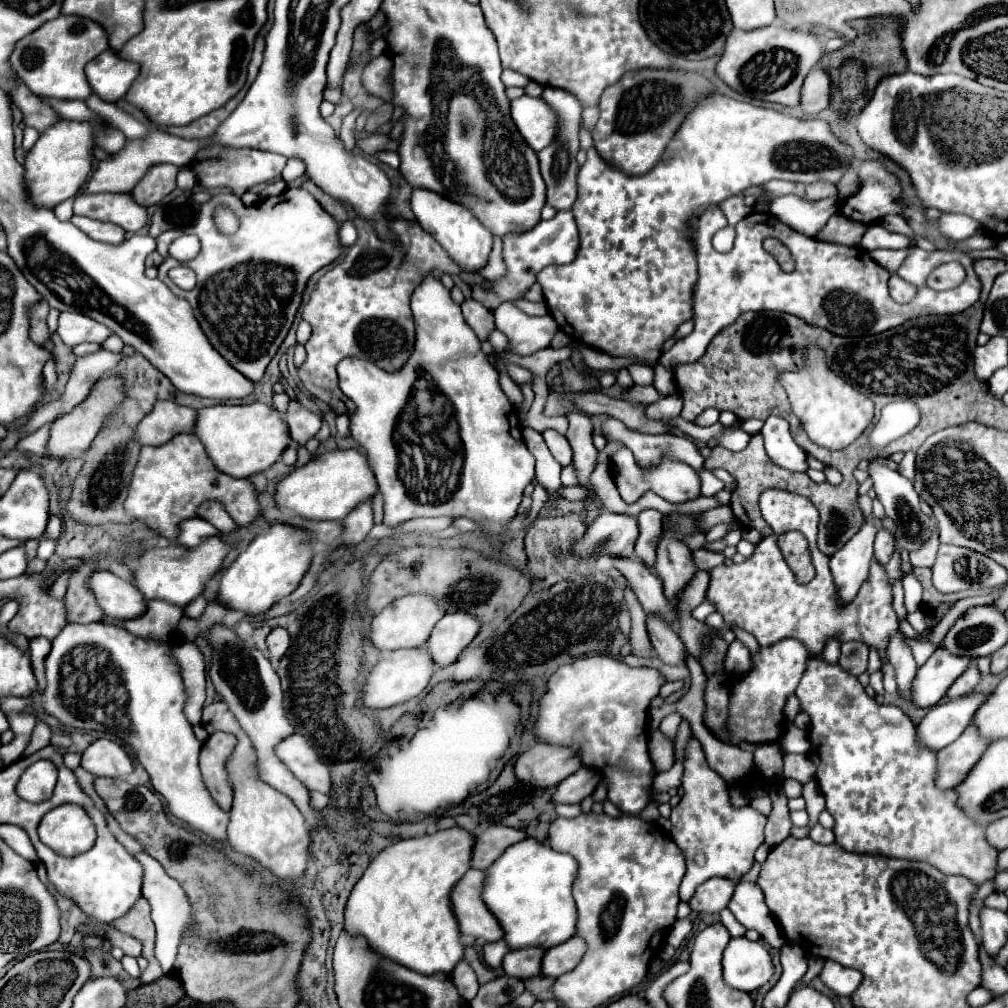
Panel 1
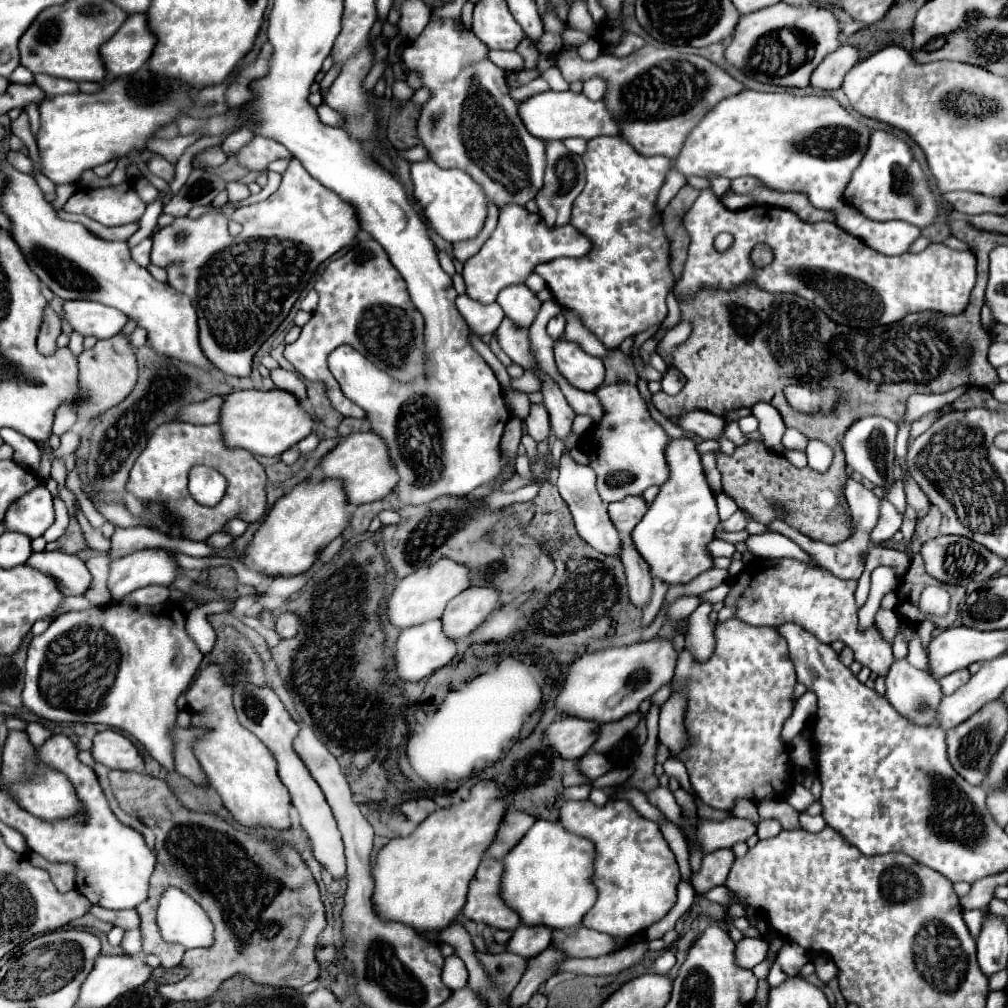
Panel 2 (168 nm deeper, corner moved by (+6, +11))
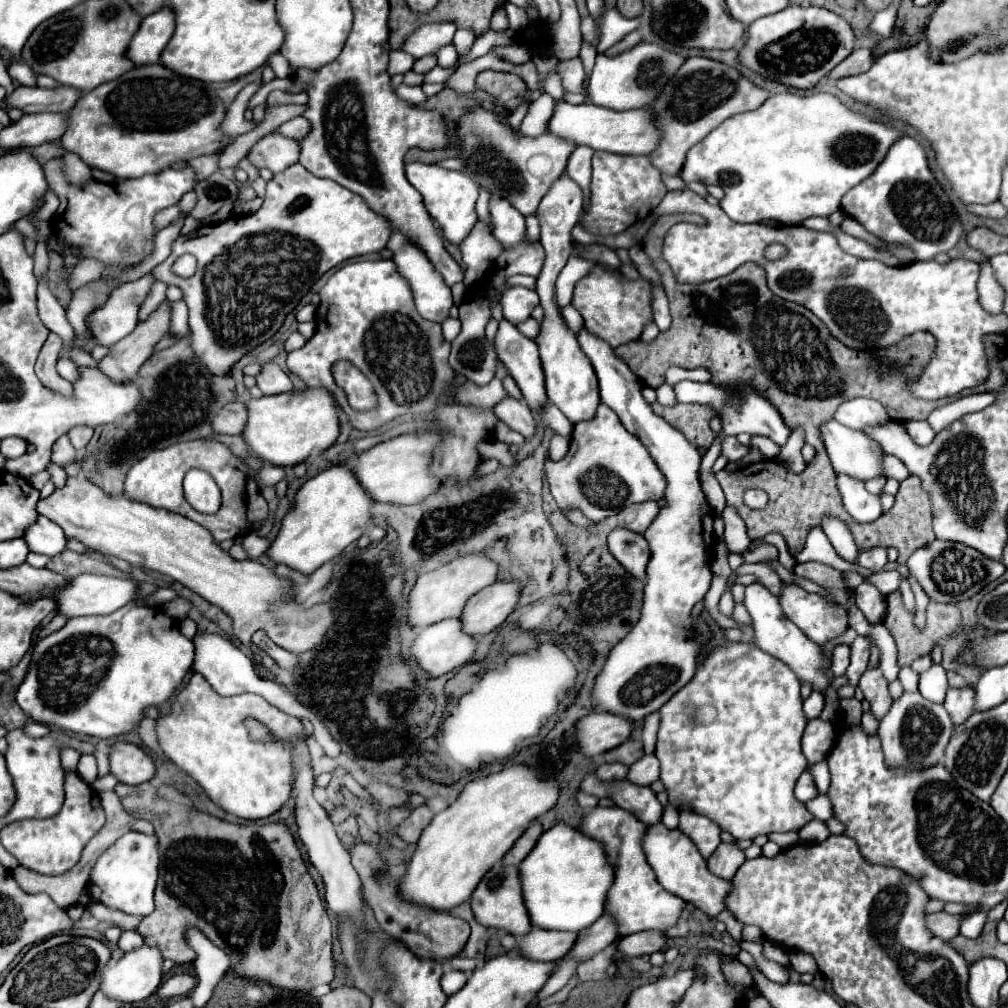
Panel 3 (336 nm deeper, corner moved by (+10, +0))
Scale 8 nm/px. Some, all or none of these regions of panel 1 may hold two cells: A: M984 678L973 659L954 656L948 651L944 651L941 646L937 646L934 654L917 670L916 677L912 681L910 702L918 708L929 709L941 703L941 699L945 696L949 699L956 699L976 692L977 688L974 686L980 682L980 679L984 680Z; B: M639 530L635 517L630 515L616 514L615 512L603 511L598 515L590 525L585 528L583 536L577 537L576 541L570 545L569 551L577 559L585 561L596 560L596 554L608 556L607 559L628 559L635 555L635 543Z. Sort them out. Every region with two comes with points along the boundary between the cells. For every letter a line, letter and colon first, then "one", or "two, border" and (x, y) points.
A: two, border (973, 661), (947, 688), (946, 695)
B: one

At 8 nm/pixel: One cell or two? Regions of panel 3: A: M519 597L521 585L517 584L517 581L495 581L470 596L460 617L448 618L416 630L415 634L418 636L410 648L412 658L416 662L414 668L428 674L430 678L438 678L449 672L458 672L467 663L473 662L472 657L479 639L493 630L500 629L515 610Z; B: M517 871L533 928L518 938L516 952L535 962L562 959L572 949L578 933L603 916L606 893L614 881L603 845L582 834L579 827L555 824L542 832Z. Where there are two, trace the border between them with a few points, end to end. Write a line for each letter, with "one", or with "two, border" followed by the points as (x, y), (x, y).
A: two, border (459, 617), (461, 629), (478, 639)
B: two, border (533, 927), (571, 931), (577, 934)

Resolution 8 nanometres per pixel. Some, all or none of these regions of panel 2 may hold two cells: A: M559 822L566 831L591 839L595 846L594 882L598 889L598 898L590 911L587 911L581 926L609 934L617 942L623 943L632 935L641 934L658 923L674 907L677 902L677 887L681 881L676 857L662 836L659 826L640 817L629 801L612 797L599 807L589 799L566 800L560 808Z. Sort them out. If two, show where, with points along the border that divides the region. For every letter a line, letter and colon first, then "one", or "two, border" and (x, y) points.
A: one

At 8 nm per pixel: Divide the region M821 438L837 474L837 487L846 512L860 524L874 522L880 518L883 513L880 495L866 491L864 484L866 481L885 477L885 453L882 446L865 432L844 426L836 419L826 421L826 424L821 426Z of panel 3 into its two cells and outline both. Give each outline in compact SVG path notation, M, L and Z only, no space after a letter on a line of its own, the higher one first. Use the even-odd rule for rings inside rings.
M832 419L821 426L821 438L835 474L848 475L862 480L864 483L875 478L885 477L885 453L882 446L865 432L854 430L849 426L840 424L836 419Z
M840 474L837 475L837 487L841 494L844 509L850 517L860 524L874 522L882 516L880 495L866 491L862 480Z

